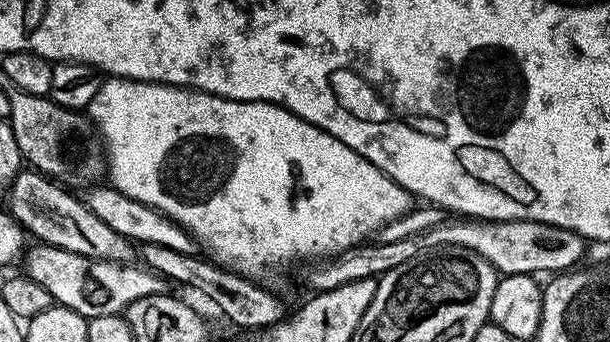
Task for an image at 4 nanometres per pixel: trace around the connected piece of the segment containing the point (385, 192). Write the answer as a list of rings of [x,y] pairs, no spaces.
[[[110,76],[103,79],[100,90],[96,90],[96,98],[92,98],[88,109],[88,115],[94,122],[95,128],[98,129],[98,135],[102,138],[104,145],[104,159],[108,165],[108,180],[113,187],[119,188],[124,194],[128,194],[128,198],[136,198],[136,202],[144,202],[148,206],[152,206],[157,212],[174,220],[181,228],[186,228],[198,239],[199,245],[203,249],[206,248],[214,263],[229,268],[232,272],[239,272],[241,276],[249,276],[251,278],[261,277],[261,272],[266,272],[269,268],[274,268],[277,264],[290,264],[293,260],[297,262],[310,262],[315,258],[325,258],[327,256],[336,256],[338,253],[354,248],[356,245],[369,241],[377,232],[382,229],[388,222],[392,222],[396,218],[400,218],[405,212],[415,207],[415,197],[411,196],[392,178],[388,178],[388,174],[384,174],[376,166],[372,166],[372,162],[368,162],[360,154],[356,154],[356,150],[352,150],[348,146],[344,146],[344,142],[340,142],[340,138],[336,138],[332,134],[328,134],[324,130],[320,130],[316,126],[312,126],[312,122],[304,122],[304,118],[300,118],[296,114],[292,114],[286,108],[280,107],[279,104],[270,104],[266,100],[229,100],[223,96],[217,96],[211,92],[199,92],[197,88],[179,88],[177,84],[153,84],[150,80],[128,80],[125,76]]]

